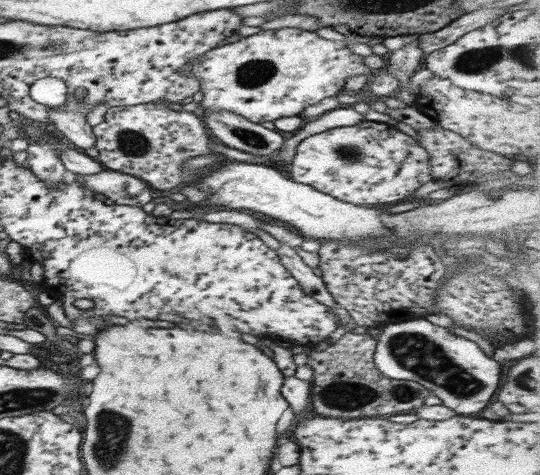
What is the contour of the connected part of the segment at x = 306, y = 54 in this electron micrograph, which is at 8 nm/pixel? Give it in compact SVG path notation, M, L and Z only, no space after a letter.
M293 27L261 30L255 34L214 47L197 59L191 59L182 67L181 74L199 83L202 100L199 110L230 111L253 123L273 121L279 117L291 117L323 98L336 95L345 79L356 75L370 76L373 71L365 67L362 57L353 54L342 42L319 37L315 32L303 31Z

